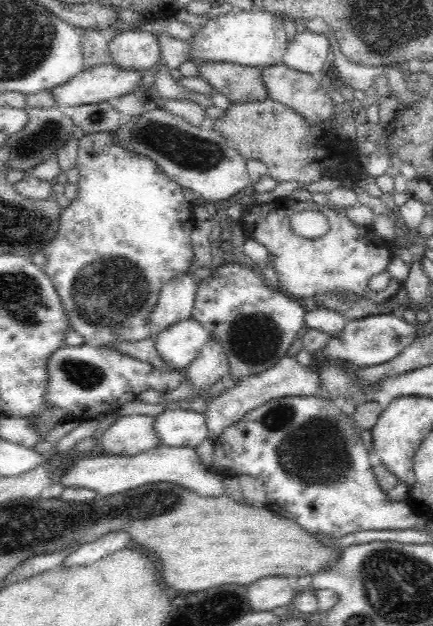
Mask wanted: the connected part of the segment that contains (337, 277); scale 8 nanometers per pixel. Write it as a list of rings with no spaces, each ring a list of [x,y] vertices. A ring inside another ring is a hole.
[[[287,196],[261,204],[241,206],[238,224],[244,226],[246,239],[252,238],[265,245],[270,252],[269,259],[279,277],[278,291],[300,303],[314,300],[317,296],[333,294],[354,294],[356,298],[366,298],[375,305],[392,299],[402,281],[391,278],[386,289],[380,293],[370,291],[367,286],[373,275],[388,269],[388,263],[393,258],[389,241],[378,236],[370,225],[353,224],[346,218],[346,210],[329,204],[320,210],[330,221],[328,233],[314,239],[300,237],[292,230],[290,217],[304,211],[307,204]]]

